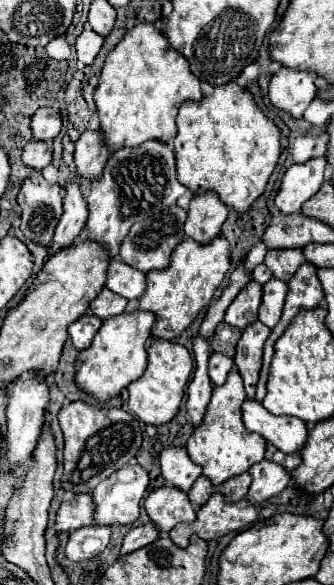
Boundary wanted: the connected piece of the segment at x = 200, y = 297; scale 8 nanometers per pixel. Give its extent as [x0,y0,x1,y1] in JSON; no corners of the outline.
[139,237,231,339]

